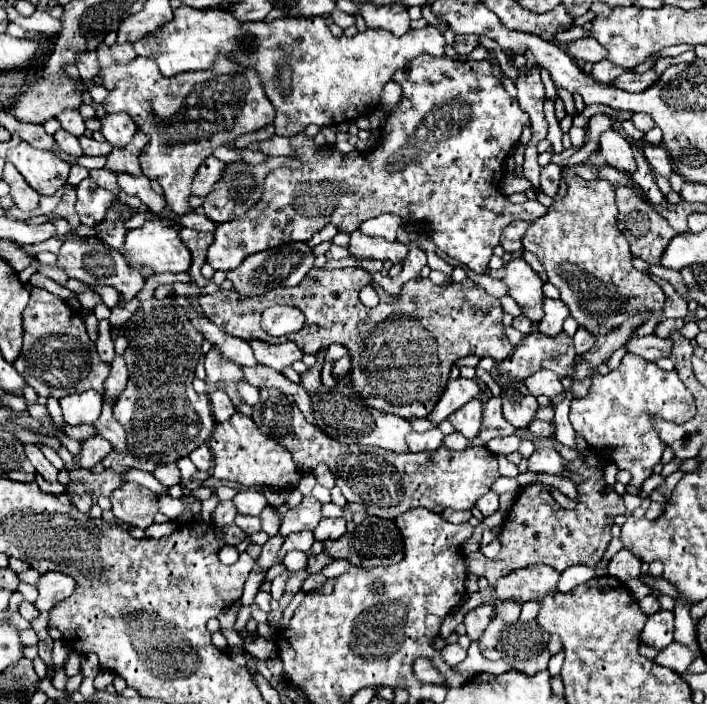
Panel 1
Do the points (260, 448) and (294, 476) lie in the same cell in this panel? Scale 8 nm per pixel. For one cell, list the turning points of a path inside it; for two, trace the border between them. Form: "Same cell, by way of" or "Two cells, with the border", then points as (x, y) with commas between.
Same cell, by way of (286, 477)

